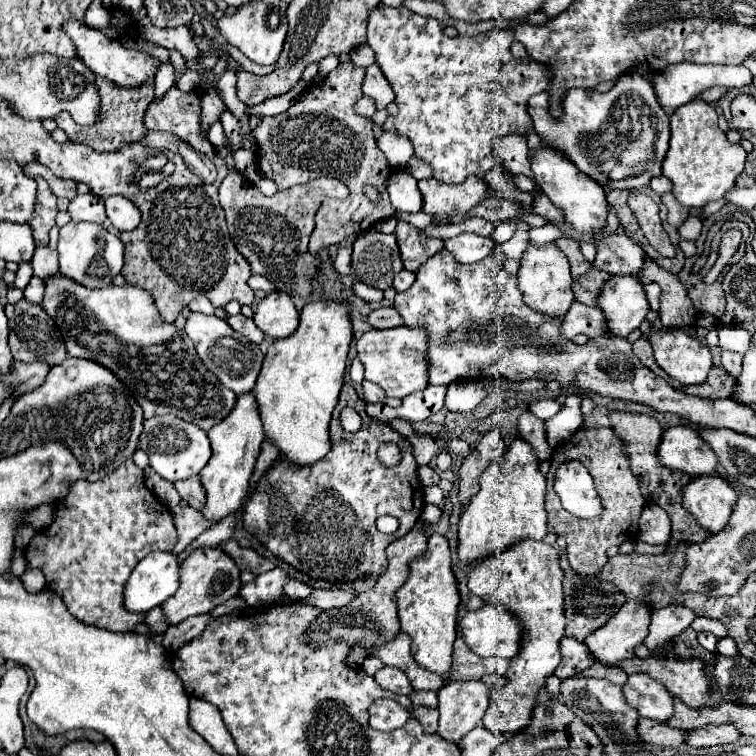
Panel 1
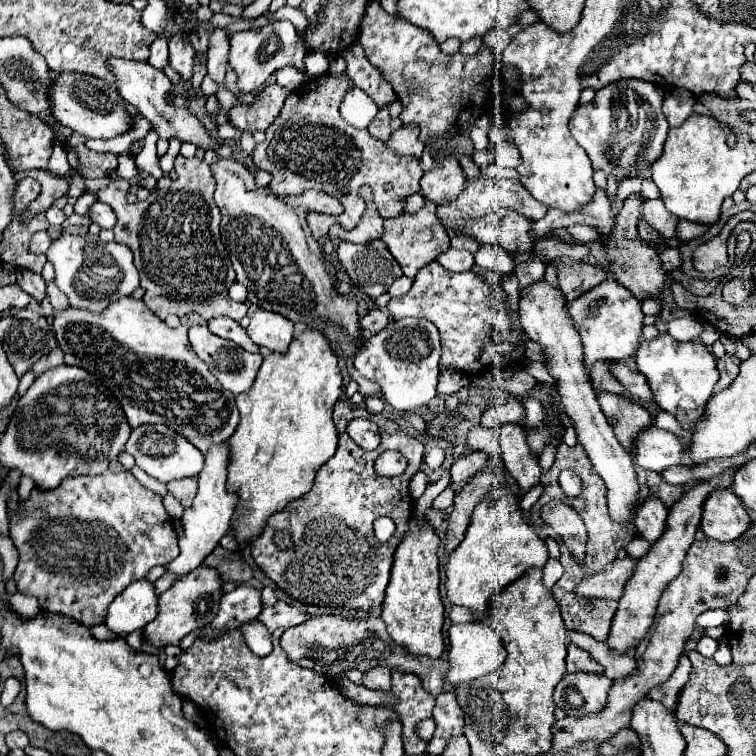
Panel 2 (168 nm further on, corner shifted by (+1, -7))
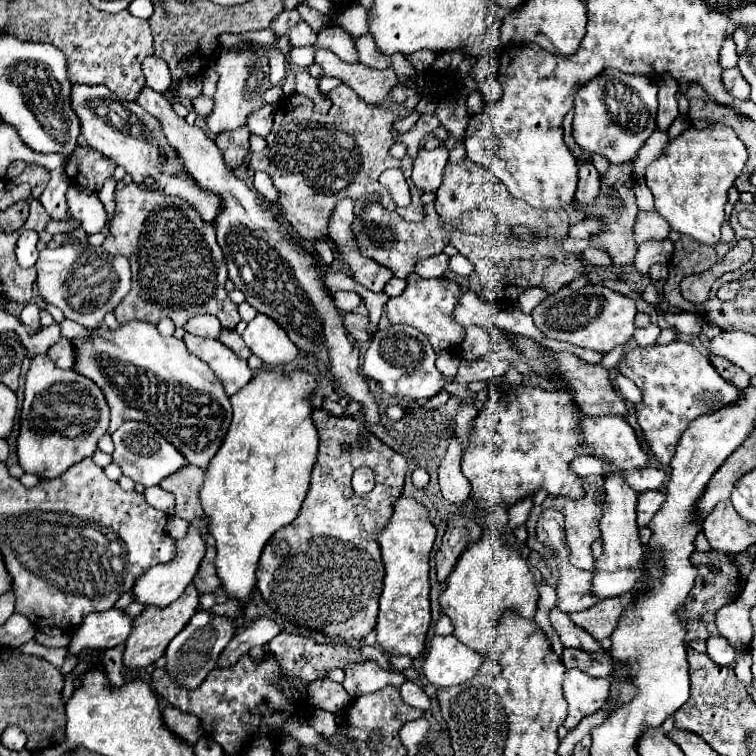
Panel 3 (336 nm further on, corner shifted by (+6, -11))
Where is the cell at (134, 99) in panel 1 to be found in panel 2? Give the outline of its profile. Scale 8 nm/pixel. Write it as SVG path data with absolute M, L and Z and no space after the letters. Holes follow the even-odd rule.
M71 135L67 139L67 159L75 171L89 179L109 177L117 167L117 157L113 153L95 153L87 149L79 135Z

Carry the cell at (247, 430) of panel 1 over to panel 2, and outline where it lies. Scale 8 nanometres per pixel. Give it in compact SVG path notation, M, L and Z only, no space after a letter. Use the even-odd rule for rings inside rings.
M227 443L209 447L209 453L205 455L203 471L199 473L197 497L195 497L191 509L185 509L185 513L181 517L181 521L183 521L183 537L179 537L181 553L177 555L177 559L173 559L167 565L167 571L177 575L177 579L181 579L189 571L197 569L203 563L203 559L217 547L219 539L229 531L229 523L231 523L231 517L233 517L235 505L237 505L237 495L229 493L225 487L227 485L227 463L229 463Z

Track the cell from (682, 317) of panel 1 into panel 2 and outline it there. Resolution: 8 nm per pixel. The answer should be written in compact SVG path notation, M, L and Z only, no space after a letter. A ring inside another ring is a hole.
M629 195L629 199L625 201L621 213L617 215L613 235L609 235L609 239L601 242L601 245L607 251L607 259L611 263L611 271L615 275L615 279L621 285L625 285L629 291L633 291L633 295L639 301L641 299L659 299L661 293L663 293L663 283L667 279L667 273L661 269L659 253L655 249L651 249L647 243L643 243L643 239L637 233L641 203L643 203L641 195Z

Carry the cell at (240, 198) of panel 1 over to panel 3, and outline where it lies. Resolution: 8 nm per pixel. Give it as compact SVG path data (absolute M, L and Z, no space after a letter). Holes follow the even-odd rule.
M144 87L136 103L160 121L168 143L176 147L178 157L198 187L220 197L220 211L214 221L216 235L228 263L228 279L246 295L246 303L250 303L258 313L272 317L298 349L322 359L344 393L362 403L366 423L378 423L378 407L358 369L360 345L348 331L344 331L340 309L334 305L332 295L320 277L318 259L302 247L300 239L286 227L284 221L280 221L276 211L228 169L216 143L200 127L188 125L182 117L178 117L172 103L162 93Z

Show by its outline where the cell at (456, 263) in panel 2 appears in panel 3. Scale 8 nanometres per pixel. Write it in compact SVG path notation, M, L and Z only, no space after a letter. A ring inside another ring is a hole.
M440 253L440 255L428 257L428 259L422 259L420 263L416 263L414 271L424 279L442 277L448 271L448 261L450 261L450 257L446 253Z

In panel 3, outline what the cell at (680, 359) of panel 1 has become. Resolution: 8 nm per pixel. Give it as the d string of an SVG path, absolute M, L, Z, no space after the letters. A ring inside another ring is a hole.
M674 341L670 345L650 345L650 347L634 347L628 351L618 365L618 371L632 379L644 397L644 403L636 407L638 423L644 431L644 437L650 443L654 457L666 469L670 459L674 457L676 445L686 431L686 427L700 415L708 411L716 411L726 407L736 399L738 389L726 383L710 359L690 343Z

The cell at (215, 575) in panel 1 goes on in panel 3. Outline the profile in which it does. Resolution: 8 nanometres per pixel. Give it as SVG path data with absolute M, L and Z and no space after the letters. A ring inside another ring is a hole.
M190 583L186 587L186 591L180 595L180 599L176 599L174 603L166 605L166 607L146 607L136 619L136 627L132 627L132 635L128 637L126 643L126 651L124 651L124 665L130 669L140 669L146 667L150 663L154 663L156 659L160 659L166 653L168 643L188 625L188 621L192 619L192 615L200 609L200 591L196 589L194 583Z

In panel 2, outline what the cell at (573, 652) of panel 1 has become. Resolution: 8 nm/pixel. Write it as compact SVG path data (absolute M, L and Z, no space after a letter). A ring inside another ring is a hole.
M569 645L567 647L567 671L575 673L575 671L587 671L587 673L603 673L603 667L591 657L587 655L587 651L583 651L577 645Z

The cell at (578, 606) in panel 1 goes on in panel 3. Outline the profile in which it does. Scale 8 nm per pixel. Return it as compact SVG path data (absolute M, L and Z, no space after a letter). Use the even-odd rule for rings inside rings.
M610 597L600 601L598 605L580 611L580 613L568 613L570 621L588 631L596 641L602 641L612 635L612 631L618 625L618 619L622 615L622 599Z

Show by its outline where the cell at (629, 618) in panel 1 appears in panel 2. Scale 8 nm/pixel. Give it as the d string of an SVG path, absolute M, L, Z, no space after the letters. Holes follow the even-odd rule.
M729 471L729 475L721 475L721 479L701 481L691 491L687 491L677 503L673 503L673 507L669 509L667 525L665 525L661 539L657 539L657 543L651 545L647 555L643 555L637 561L637 567L635 567L631 579L625 583L625 591L623 591L623 597L619 599L619 609L615 611L611 633L607 639L607 645L611 649L615 649L619 653L627 653L629 649L637 647L637 643L645 637L645 633L649 631L649 625L655 619L657 601L659 601L661 593L681 573L681 563L683 563L691 543L695 541L695 531L699 529L701 511L703 511L703 503L707 499L707 495L711 495L717 489L729 489L733 485L733 475L735 473Z

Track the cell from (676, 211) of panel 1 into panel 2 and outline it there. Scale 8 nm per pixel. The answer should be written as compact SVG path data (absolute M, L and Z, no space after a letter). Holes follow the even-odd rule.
M661 199L643 201L643 219L647 221L647 225L651 225L663 237L675 237L675 227L677 227L679 219L665 209Z

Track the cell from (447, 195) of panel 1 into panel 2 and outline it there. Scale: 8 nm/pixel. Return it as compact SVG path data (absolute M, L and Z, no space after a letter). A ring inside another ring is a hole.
M441 159L421 177L421 195L435 205L453 201L465 187L465 173L455 159Z

